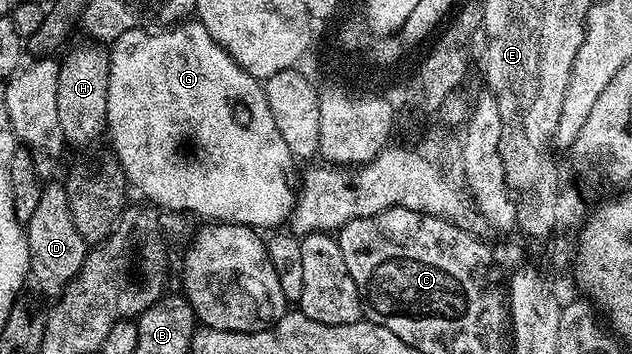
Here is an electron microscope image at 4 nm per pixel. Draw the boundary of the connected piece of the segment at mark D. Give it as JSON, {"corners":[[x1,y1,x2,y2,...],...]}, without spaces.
{"corners":[[47,183,40,194,40,203,36,206,32,218,24,225,26,245,30,255,30,276,42,287,49,298,61,296,63,290,75,280,84,266,88,245,80,238,76,222,72,222,72,210,68,210,68,194,65,183]]}

